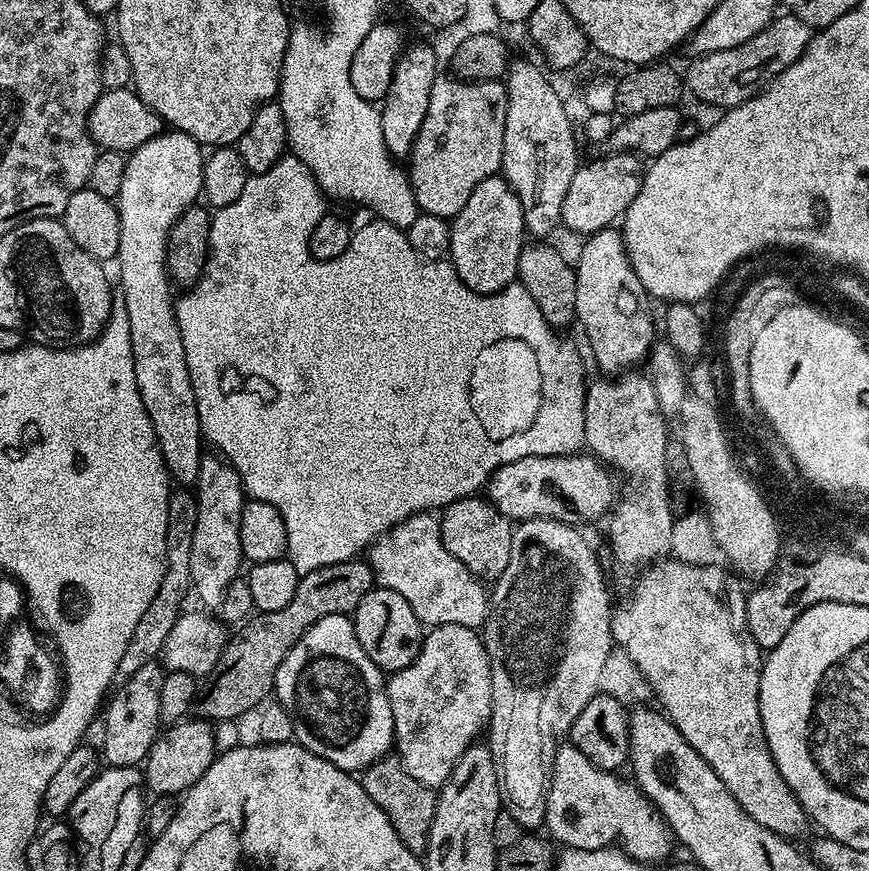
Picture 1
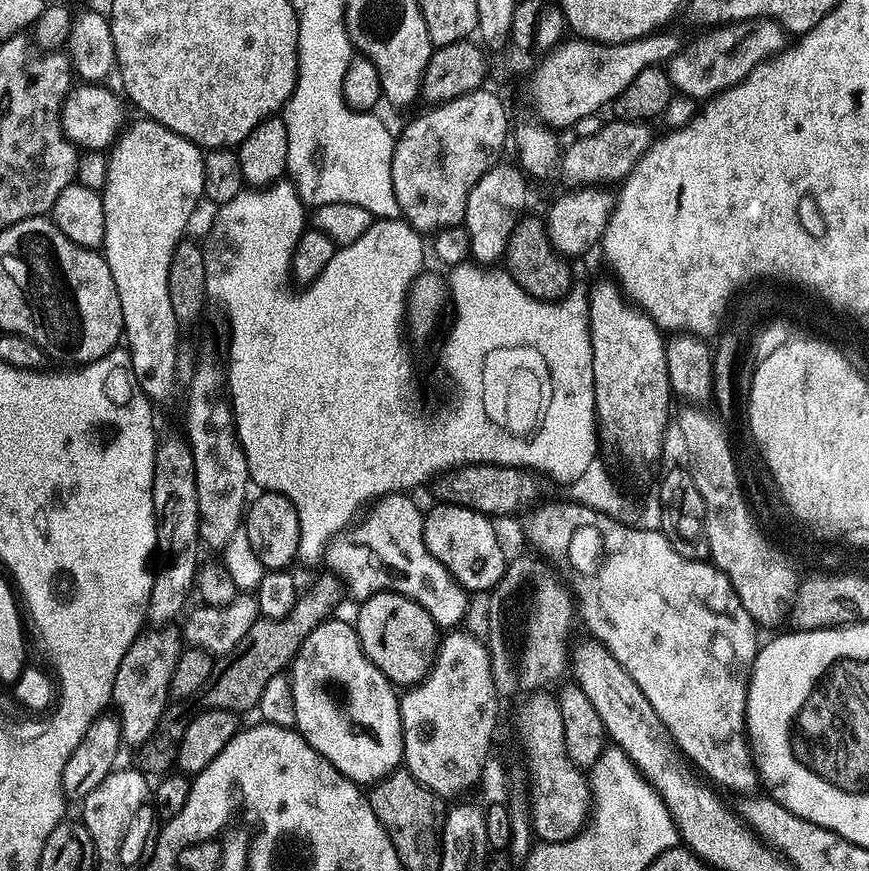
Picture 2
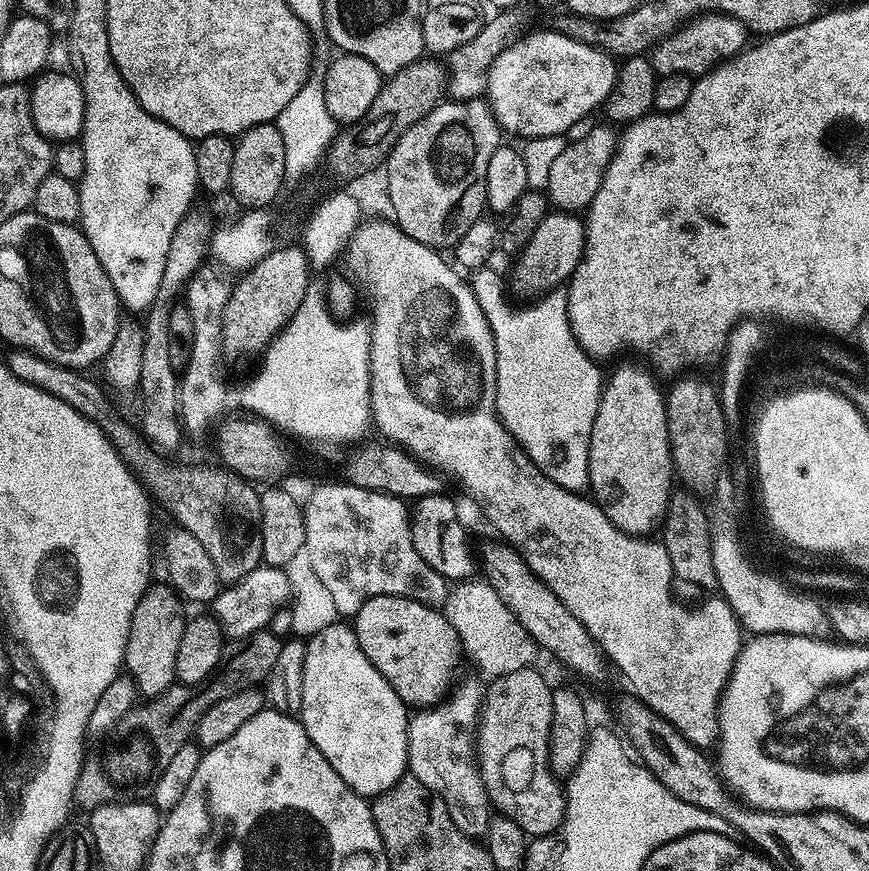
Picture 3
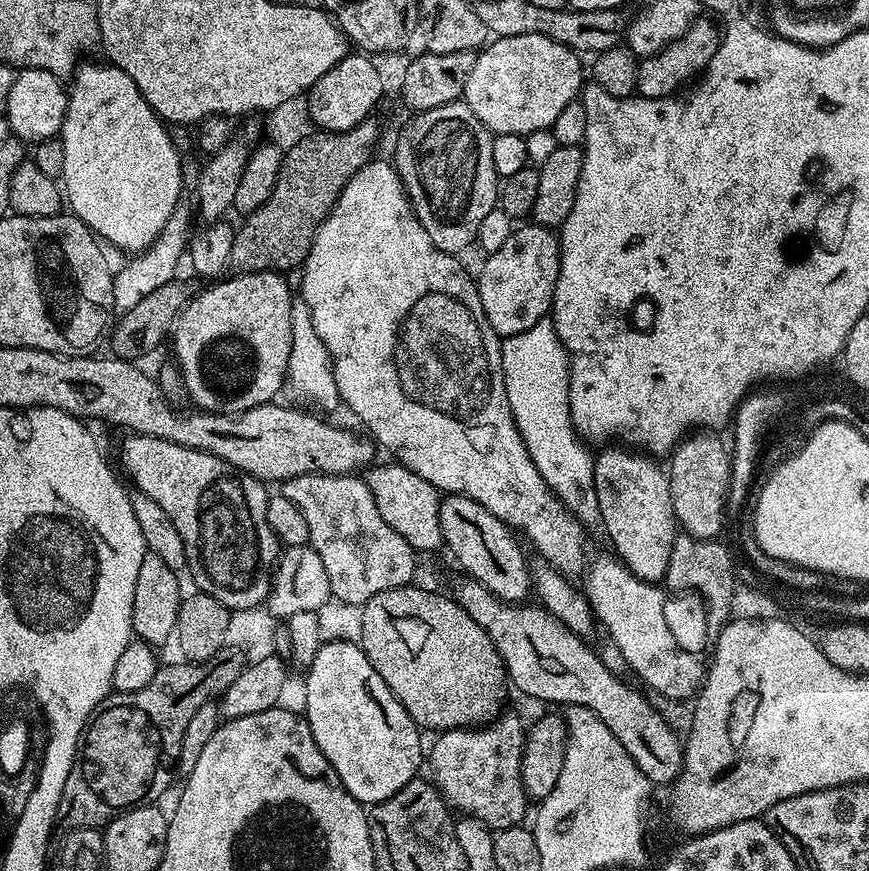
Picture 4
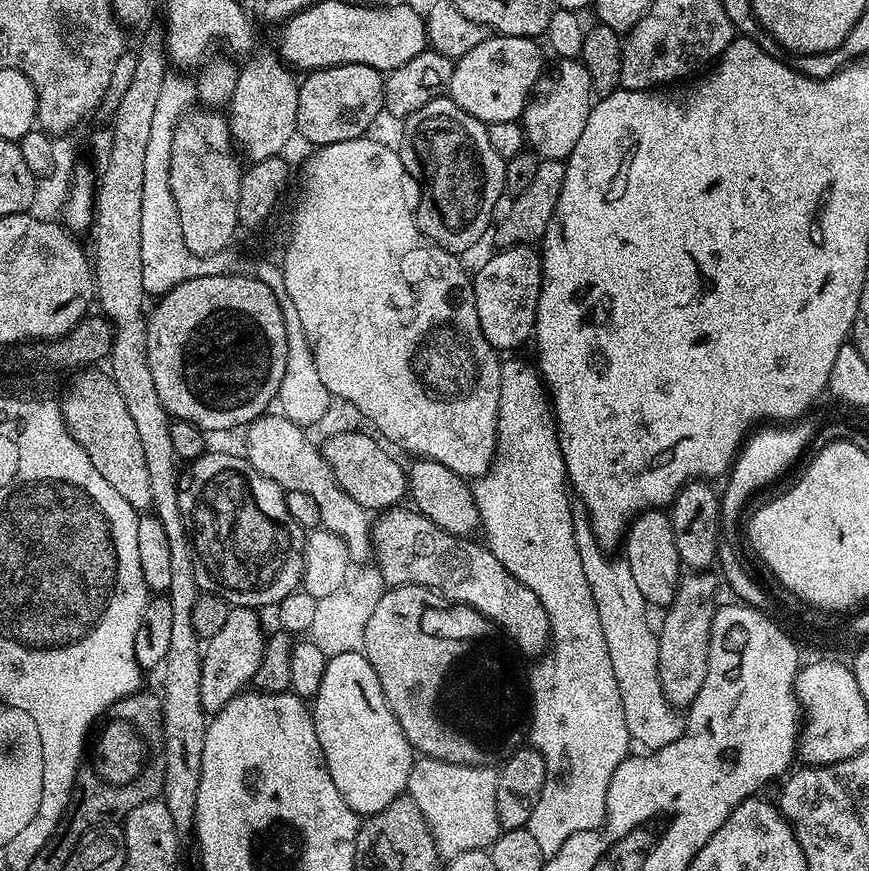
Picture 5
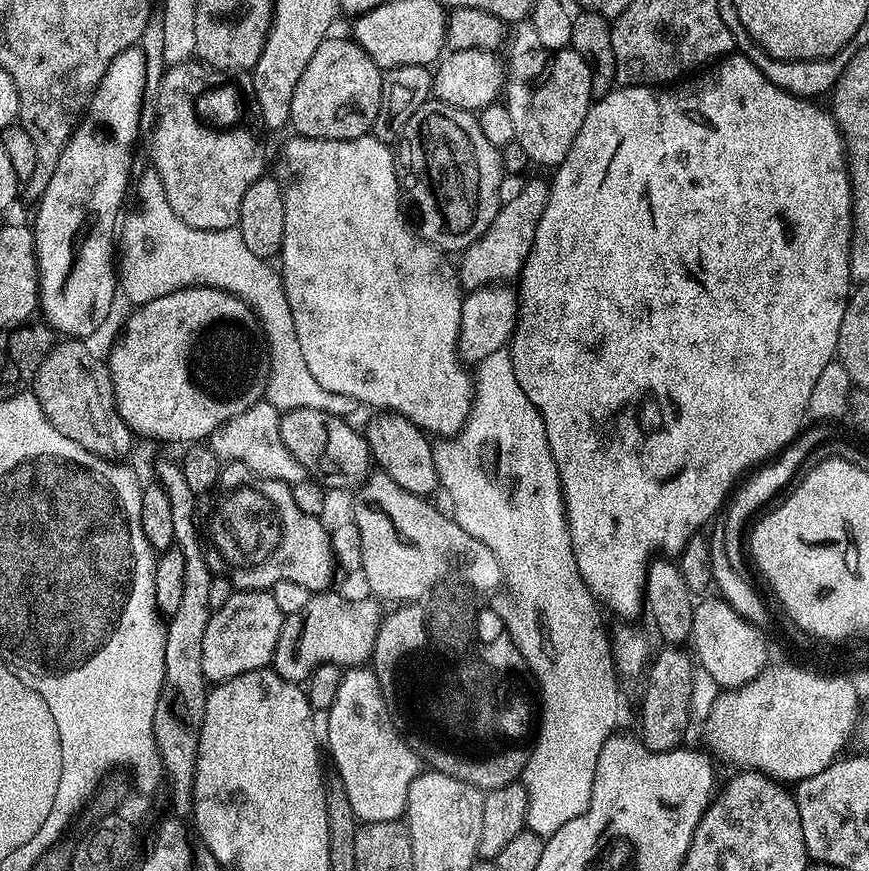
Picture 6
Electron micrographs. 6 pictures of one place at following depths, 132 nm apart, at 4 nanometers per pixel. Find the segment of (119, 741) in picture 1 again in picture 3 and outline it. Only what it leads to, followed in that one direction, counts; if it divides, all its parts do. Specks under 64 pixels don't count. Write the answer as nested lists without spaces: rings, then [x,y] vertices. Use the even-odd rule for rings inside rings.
[[[161,582],[161,584],[153,583],[142,594],[138,606],[134,606],[134,614],[132,615],[130,630],[128,631],[126,646],[124,647],[123,667],[126,669],[127,675],[131,676],[136,683],[137,693],[141,697],[151,698],[157,696],[168,689],[171,684],[177,683],[175,660],[178,658],[178,648],[181,645],[186,623],[183,606],[185,607],[181,597],[177,596],[176,589],[164,582]]]

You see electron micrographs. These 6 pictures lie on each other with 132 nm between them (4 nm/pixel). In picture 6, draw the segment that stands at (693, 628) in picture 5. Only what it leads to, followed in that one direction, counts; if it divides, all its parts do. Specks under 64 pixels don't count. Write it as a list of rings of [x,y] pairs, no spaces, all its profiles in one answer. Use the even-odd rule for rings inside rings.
[[[665,646],[651,659],[647,669],[648,689],[640,704],[640,729],[645,746],[651,752],[672,752],[690,728],[690,698],[694,660],[680,646]]]

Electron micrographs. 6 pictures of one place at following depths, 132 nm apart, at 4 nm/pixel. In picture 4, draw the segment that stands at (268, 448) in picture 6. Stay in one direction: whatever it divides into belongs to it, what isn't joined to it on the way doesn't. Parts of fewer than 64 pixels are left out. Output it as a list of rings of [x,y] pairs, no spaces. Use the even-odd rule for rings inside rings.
[[[302,474],[283,481],[282,494],[302,510],[302,518],[310,526],[308,544],[322,558],[332,596],[339,603],[362,606],[374,594],[406,588],[413,583],[417,553],[394,526],[386,526],[382,514],[378,514],[378,506],[374,506],[374,494],[370,494],[367,483],[359,475]]]

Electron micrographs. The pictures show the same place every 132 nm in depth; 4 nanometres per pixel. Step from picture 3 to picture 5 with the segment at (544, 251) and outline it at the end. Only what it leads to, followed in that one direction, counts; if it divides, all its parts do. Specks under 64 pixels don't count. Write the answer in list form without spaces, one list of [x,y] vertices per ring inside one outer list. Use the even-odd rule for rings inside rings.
[[[527,244],[501,247],[472,276],[472,289],[478,306],[478,322],[486,342],[497,350],[516,348],[533,339],[540,297],[540,277],[544,274],[542,256]]]

